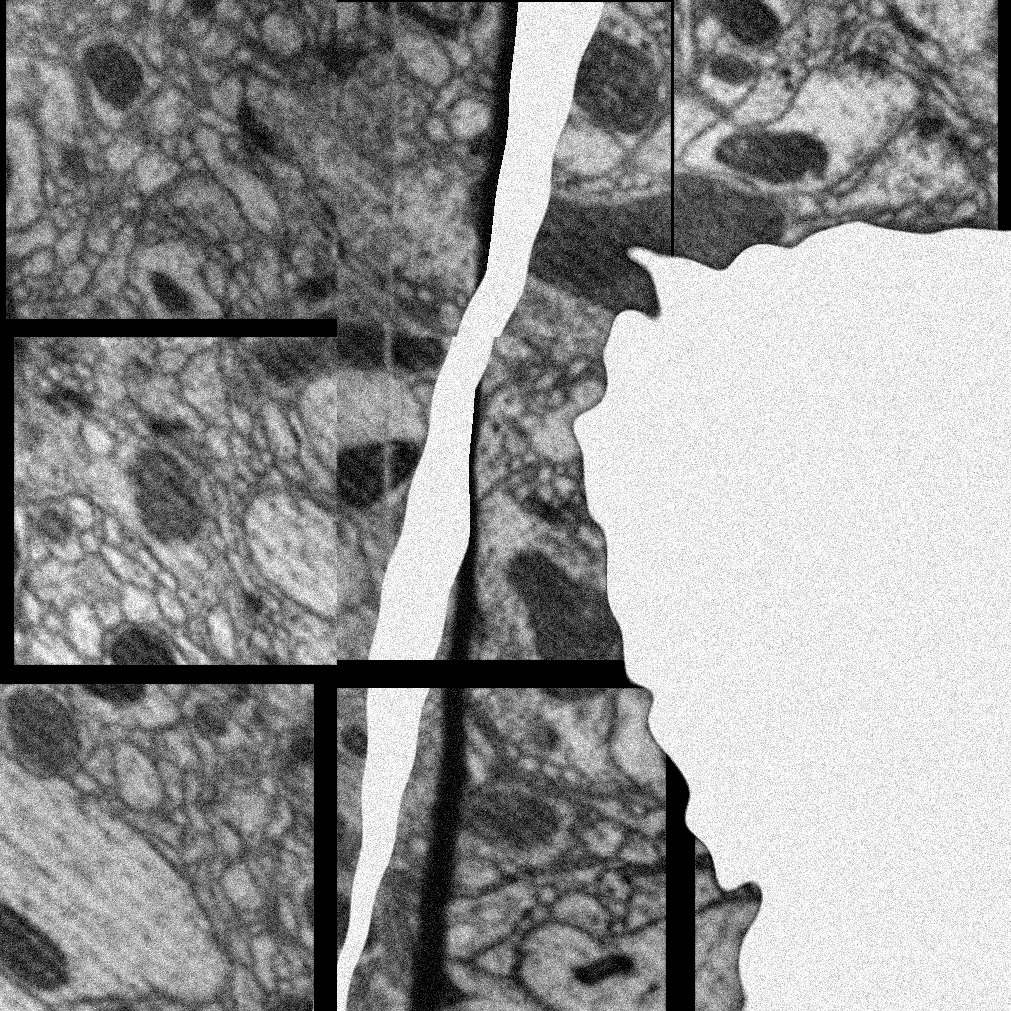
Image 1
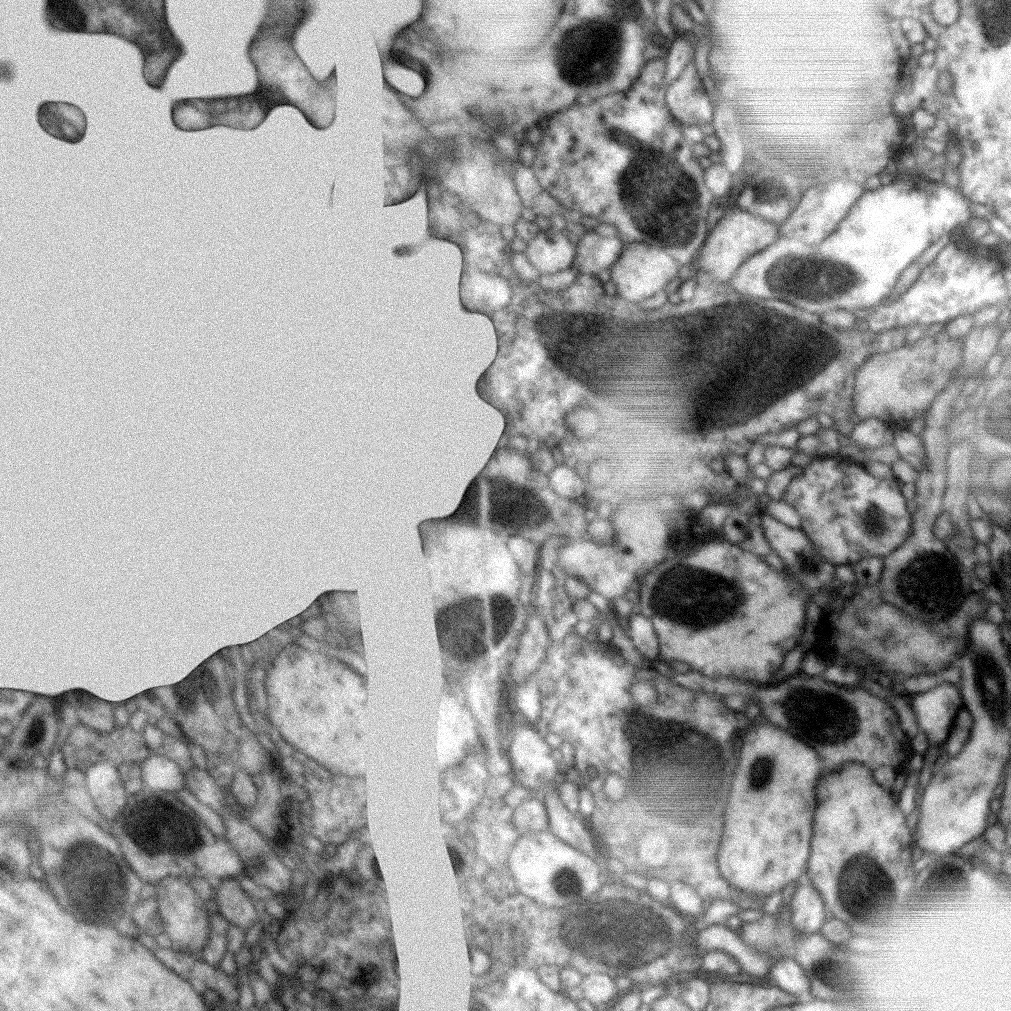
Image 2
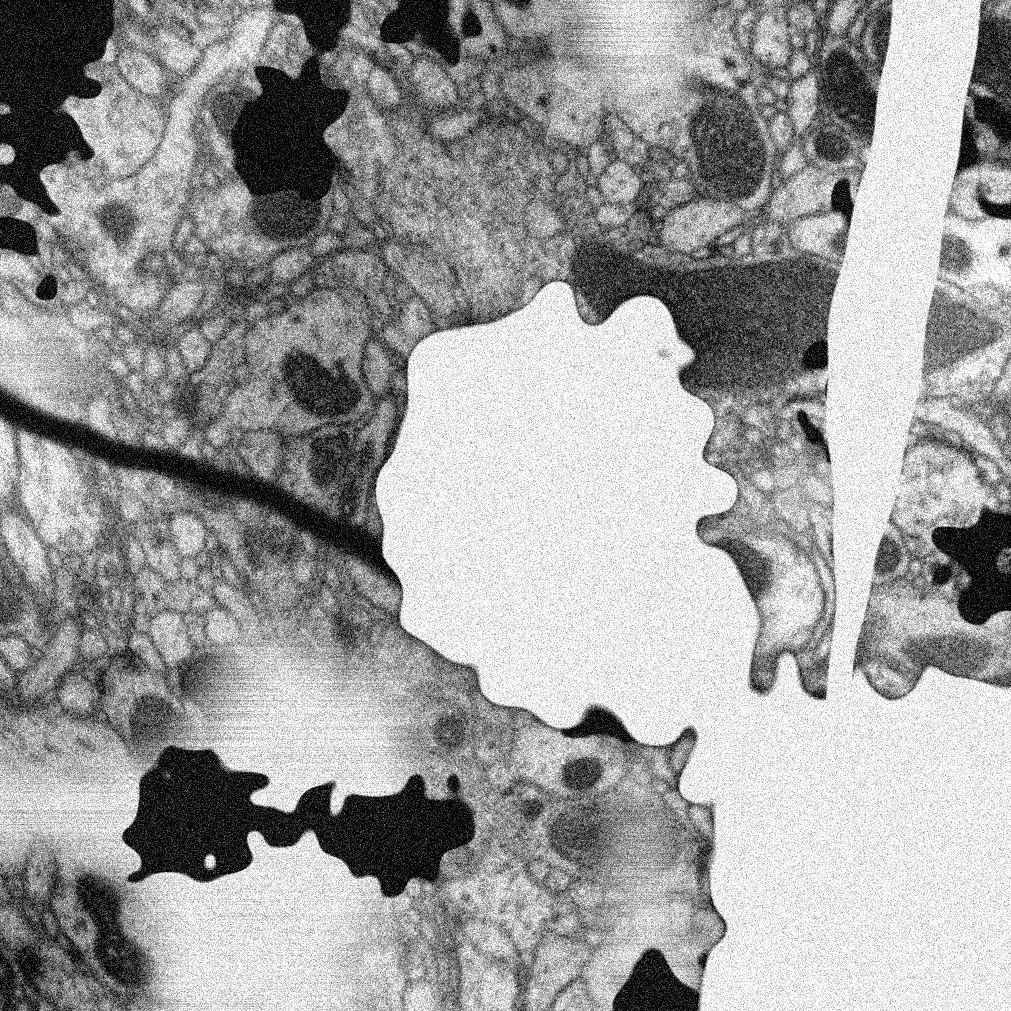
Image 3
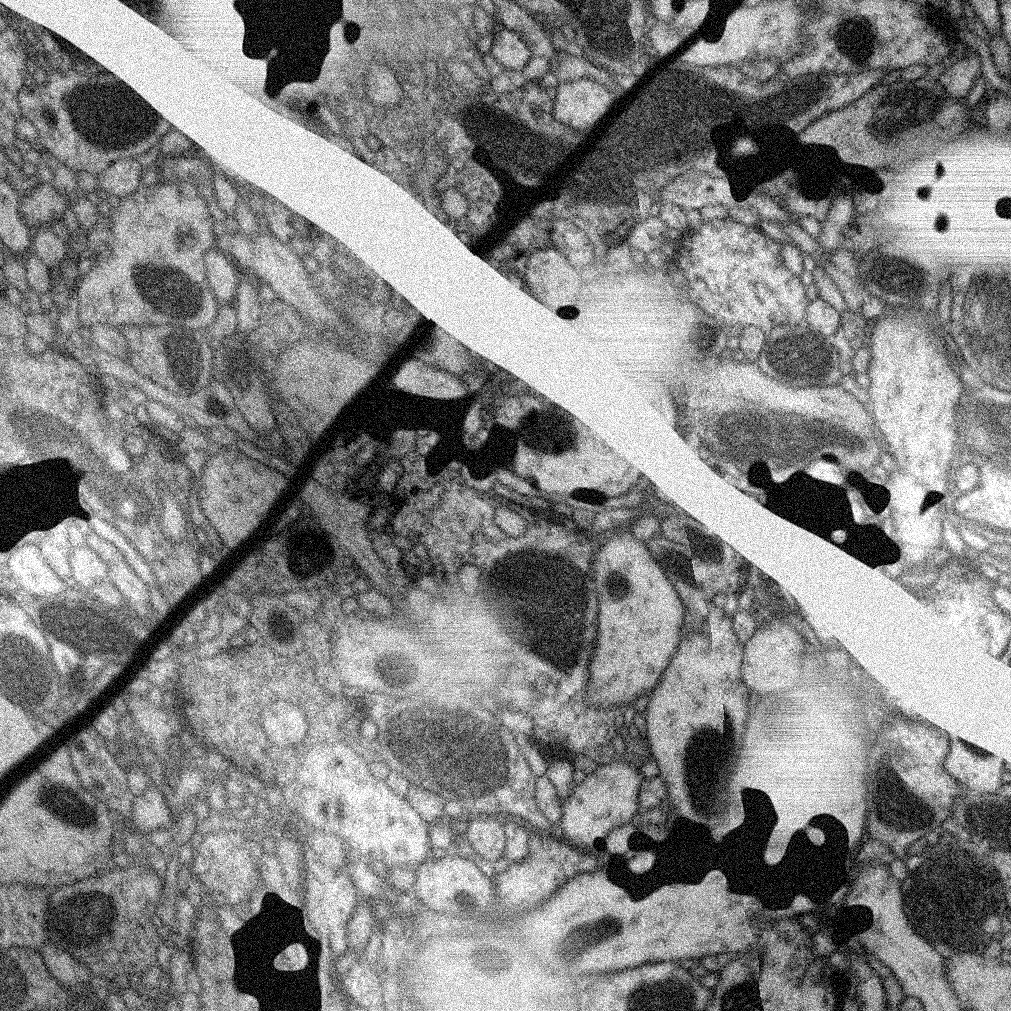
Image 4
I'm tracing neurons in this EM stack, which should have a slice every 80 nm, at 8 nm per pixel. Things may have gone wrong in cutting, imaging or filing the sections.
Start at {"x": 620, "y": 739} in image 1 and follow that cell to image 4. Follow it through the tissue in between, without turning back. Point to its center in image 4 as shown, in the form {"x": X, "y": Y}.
{"x": 643, "y": 618}

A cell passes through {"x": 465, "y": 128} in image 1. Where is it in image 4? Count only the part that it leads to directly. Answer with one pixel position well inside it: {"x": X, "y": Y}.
{"x": 512, "y": 52}

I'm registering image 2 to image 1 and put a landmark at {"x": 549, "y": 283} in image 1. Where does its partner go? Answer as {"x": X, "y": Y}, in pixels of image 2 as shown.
{"x": 597, "y": 402}

